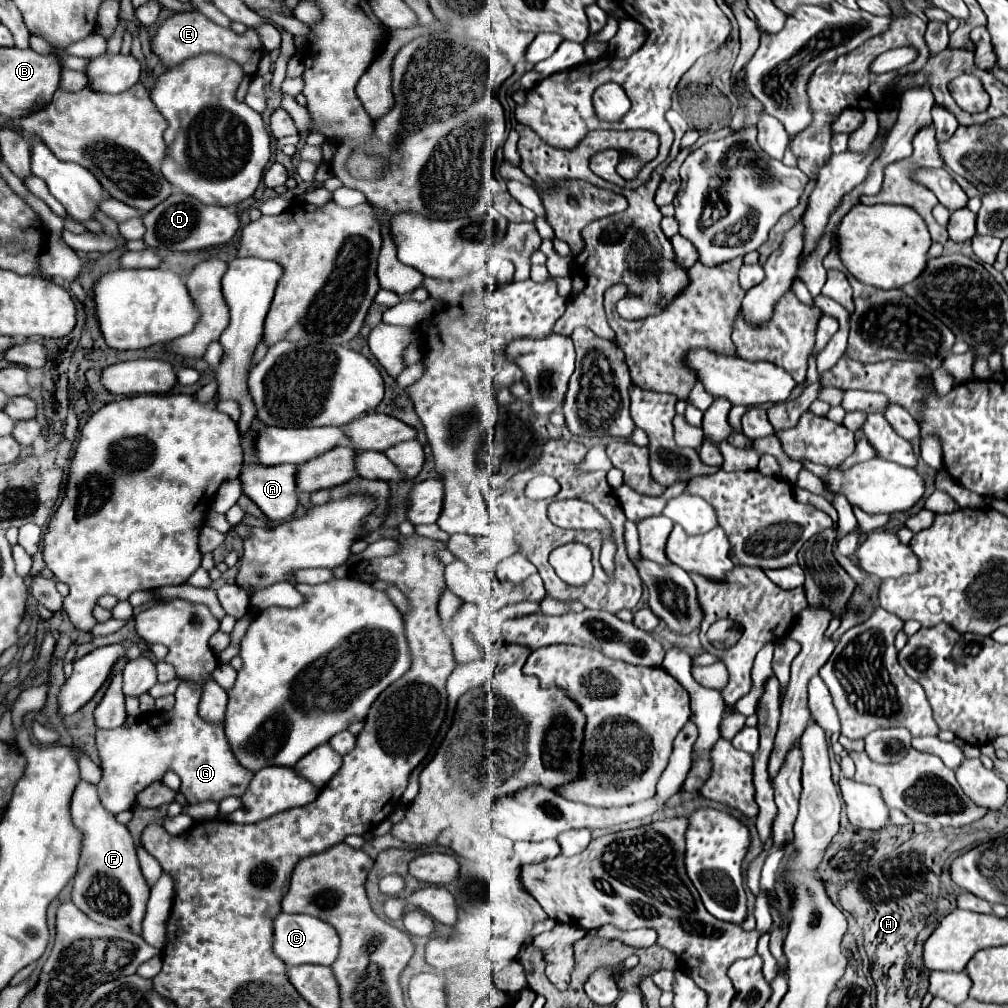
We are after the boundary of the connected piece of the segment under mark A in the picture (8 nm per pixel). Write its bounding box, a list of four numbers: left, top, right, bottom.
[240,463,296,521]

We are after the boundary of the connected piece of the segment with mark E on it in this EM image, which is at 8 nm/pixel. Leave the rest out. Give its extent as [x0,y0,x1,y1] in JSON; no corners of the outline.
[152,11,264,101]

